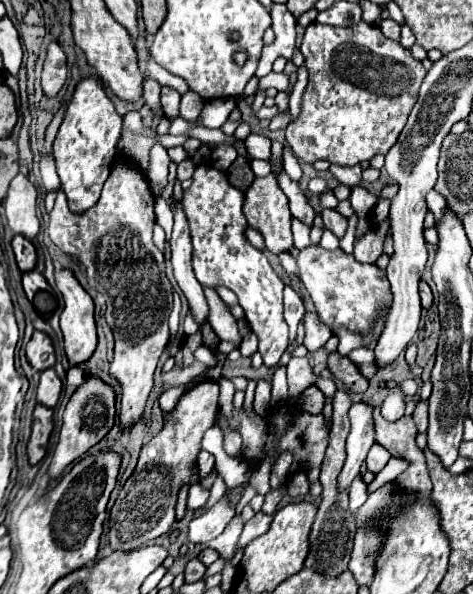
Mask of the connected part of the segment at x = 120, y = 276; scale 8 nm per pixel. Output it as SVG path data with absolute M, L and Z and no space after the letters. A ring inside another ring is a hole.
M119 160L115 162L107 182L103 184L101 196L97 204L81 214L75 214L67 206L65 194L59 190L55 198L55 208L49 214L49 238L51 242L61 248L67 256L77 258L79 264L85 266L89 284L95 286L107 300L107 312L105 320L115 336L115 358L111 362L109 374L119 382L119 428L133 426L145 408L147 396L153 388L153 372L159 362L159 356L163 354L167 342L169 342L169 314L173 308L173 288L171 282L165 276L165 256L163 252L153 244L153 226L155 226L155 214L153 214L155 198L151 194L151 188L147 184L147 178L141 170L131 168L127 162Z

